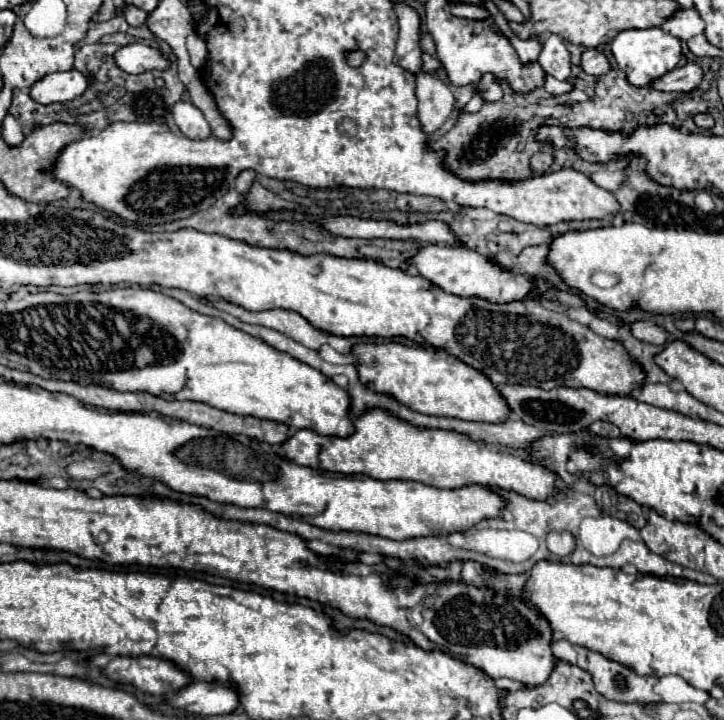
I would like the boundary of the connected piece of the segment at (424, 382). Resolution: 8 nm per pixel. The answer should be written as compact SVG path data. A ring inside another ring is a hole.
M397 342L387 344L355 344L353 356L357 364L359 382L373 392L393 396L403 406L431 416L451 416L475 422L503 422L509 418L505 402L497 398L497 388L471 366L445 354L423 346L405 346Z

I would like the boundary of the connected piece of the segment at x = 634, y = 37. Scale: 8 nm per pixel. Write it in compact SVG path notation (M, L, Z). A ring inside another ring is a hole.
M661 28L623 30L621 34L615 36L615 40L611 42L611 48L619 68L627 74L627 80L633 86L649 86L653 78L659 78L661 74L673 70L681 58L681 42L675 36L663 32Z

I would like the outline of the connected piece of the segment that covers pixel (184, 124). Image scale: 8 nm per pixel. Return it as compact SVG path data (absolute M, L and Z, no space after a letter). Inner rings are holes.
M177 102L177 106L173 106L173 118L179 126L179 130L191 138L191 140L203 140L211 134L211 128L203 116L203 112L189 104L189 102Z

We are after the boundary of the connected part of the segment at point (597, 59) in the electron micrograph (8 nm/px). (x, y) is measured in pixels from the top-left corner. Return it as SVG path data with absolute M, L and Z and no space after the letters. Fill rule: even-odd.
M587 48L581 56L581 68L585 70L585 74L591 76L603 76L609 72L609 60L605 58L603 52L595 50L595 48Z

